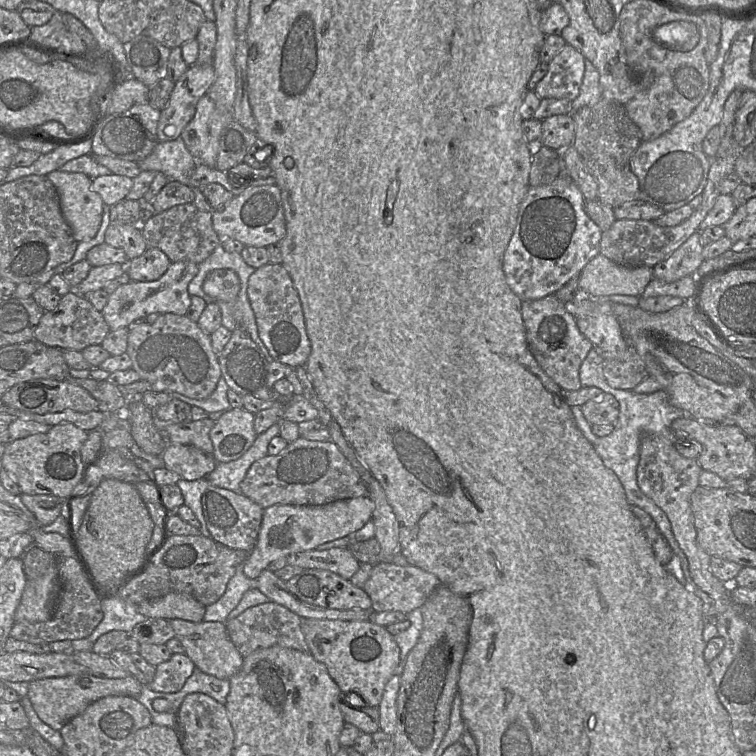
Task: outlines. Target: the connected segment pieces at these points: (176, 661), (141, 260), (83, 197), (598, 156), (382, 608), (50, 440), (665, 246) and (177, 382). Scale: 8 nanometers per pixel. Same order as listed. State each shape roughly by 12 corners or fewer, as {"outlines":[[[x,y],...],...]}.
{"outlines":[[[184,654],[157,665],[148,688],[176,693],[195,665]],[[149,247],[126,264],[131,281],[159,279],[172,262]],[[55,170],[63,216],[78,242],[94,238],[104,203],[84,173]],[[602,97],[571,116],[573,146],[612,208],[639,200],[641,144],[624,105]],[[391,562],[373,566],[363,590],[374,613],[421,608],[434,575]],[[51,426],[4,445],[22,494],[67,496],[88,432]],[[732,132],[729,154],[711,159],[702,201],[672,227],[616,220],[600,254],[626,267],[669,258],[693,233],[735,173],[743,149]],[[186,315],[129,326],[152,392],[208,398],[221,378],[211,336]]]}

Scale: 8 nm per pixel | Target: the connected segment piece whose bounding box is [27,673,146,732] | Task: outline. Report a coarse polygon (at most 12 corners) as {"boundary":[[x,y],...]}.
{"boundary":[[90,673],[29,682],[39,718],[60,732],[106,696],[138,697],[134,676]]}

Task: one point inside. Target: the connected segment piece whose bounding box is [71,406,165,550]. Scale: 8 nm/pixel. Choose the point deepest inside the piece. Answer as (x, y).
(120, 458)

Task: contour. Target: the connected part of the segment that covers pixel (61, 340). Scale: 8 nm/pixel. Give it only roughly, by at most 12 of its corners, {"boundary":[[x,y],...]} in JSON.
{"boundary":[[72,289],[45,311],[33,339],[82,352],[109,331],[101,311]]}

